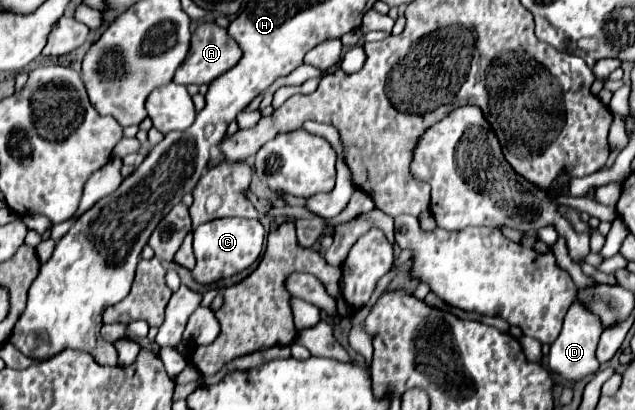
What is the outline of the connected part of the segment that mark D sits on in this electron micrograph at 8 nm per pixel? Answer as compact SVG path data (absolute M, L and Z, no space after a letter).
M573 303L565 315L561 335L551 345L549 369L567 381L579 381L587 375L597 373L599 361L595 359L595 349L597 349L601 333L603 333L603 327L599 325L599 321L595 321L595 317L591 317L591 313L587 313L585 309L579 309L579 305Z

